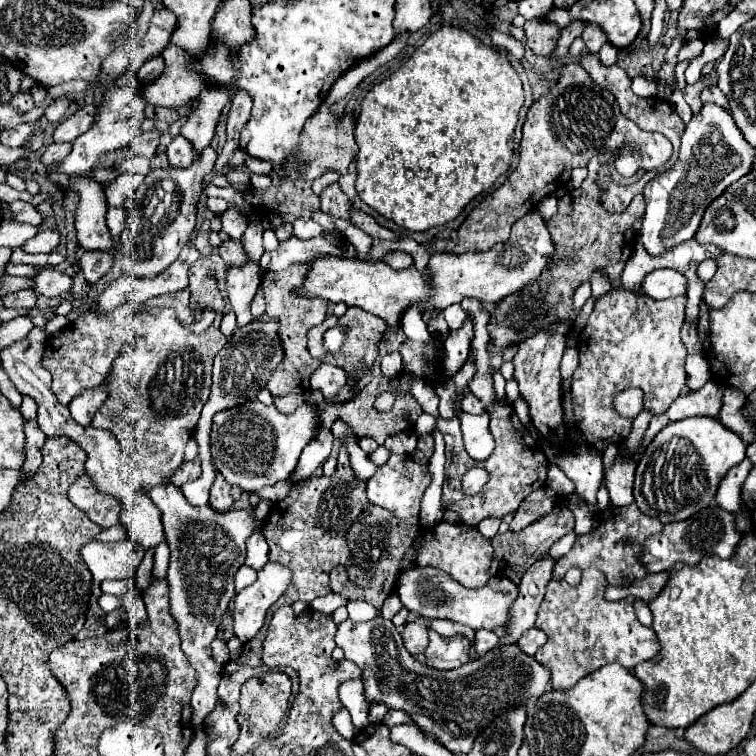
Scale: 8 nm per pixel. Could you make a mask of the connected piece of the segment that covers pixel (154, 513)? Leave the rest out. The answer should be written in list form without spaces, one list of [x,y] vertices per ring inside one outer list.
[[[141,495],[135,503],[125,503],[121,521],[127,525],[129,537],[145,549],[155,547],[165,539],[159,509],[155,509],[155,503],[147,495]]]

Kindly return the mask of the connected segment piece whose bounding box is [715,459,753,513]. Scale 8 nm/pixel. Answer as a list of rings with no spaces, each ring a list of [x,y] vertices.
[[[743,459],[739,465],[729,469],[729,473],[721,481],[721,485],[717,489],[717,495],[715,495],[717,505],[721,505],[723,509],[727,509],[731,513],[739,513],[739,509],[745,507],[745,503],[741,499],[741,487],[743,487],[751,467],[753,467],[751,461]]]

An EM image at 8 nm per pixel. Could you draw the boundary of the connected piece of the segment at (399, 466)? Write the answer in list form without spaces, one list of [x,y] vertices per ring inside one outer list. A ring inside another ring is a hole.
[[[401,453],[401,455],[391,455],[389,461],[377,469],[377,473],[367,481],[367,497],[373,505],[379,505],[399,519],[419,519],[421,513],[421,497],[425,489],[431,485],[431,471],[429,465],[427,469],[421,467],[419,463],[413,461],[411,455]]]

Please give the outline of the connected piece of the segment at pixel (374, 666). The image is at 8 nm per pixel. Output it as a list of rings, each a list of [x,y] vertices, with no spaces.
[[[383,617],[365,623],[343,621],[337,629],[335,643],[345,651],[345,659],[361,667],[365,695],[371,703],[381,701],[389,709],[407,711],[423,731],[433,735],[455,755],[471,751],[485,723],[495,721],[495,717],[507,713],[507,709],[535,703],[551,683],[549,669],[539,665],[535,657],[529,657],[517,645],[491,649],[459,669],[431,669],[405,649],[399,629],[393,621]]]

